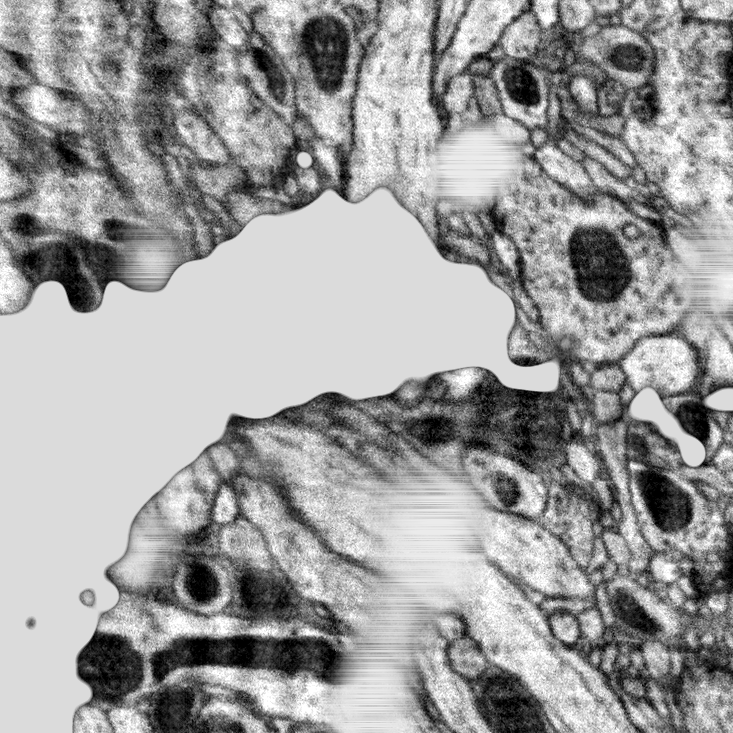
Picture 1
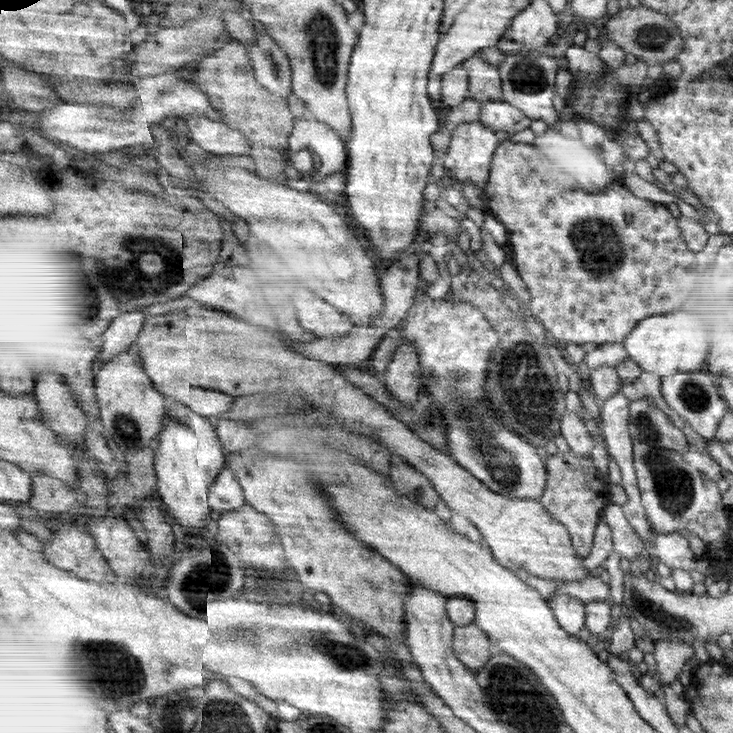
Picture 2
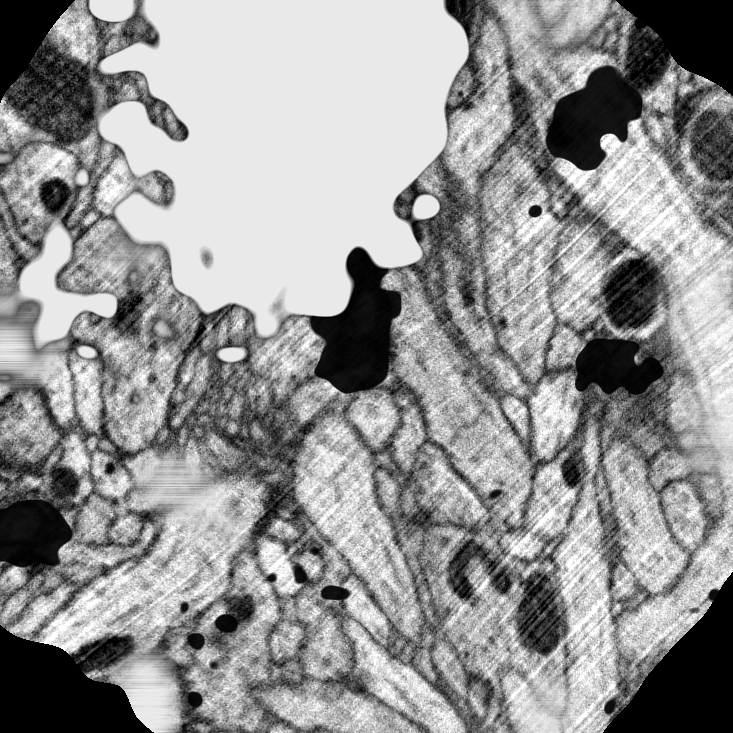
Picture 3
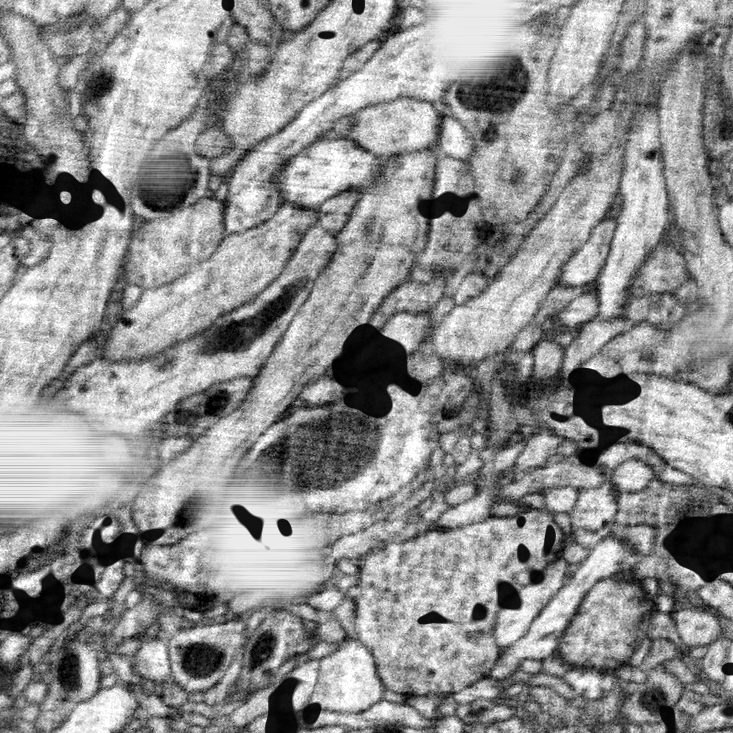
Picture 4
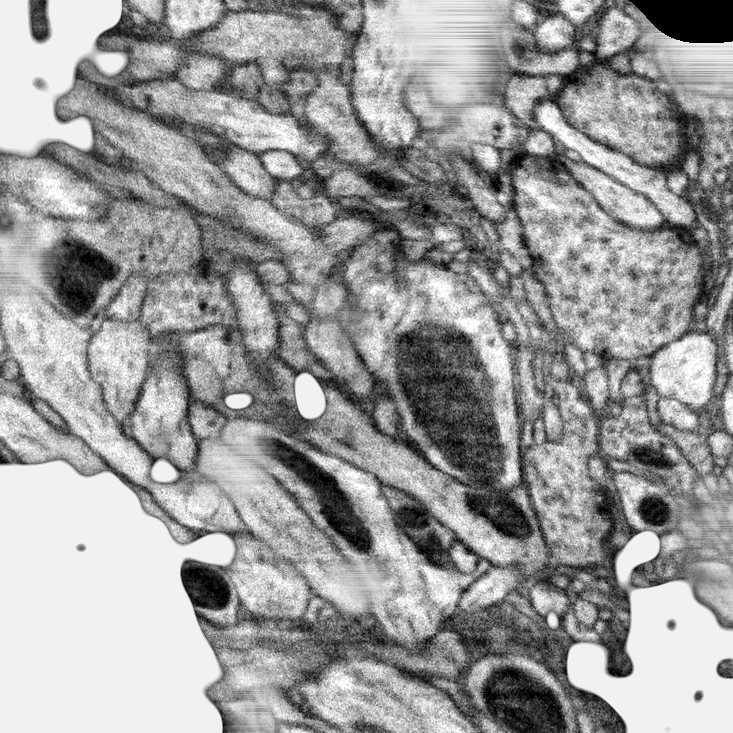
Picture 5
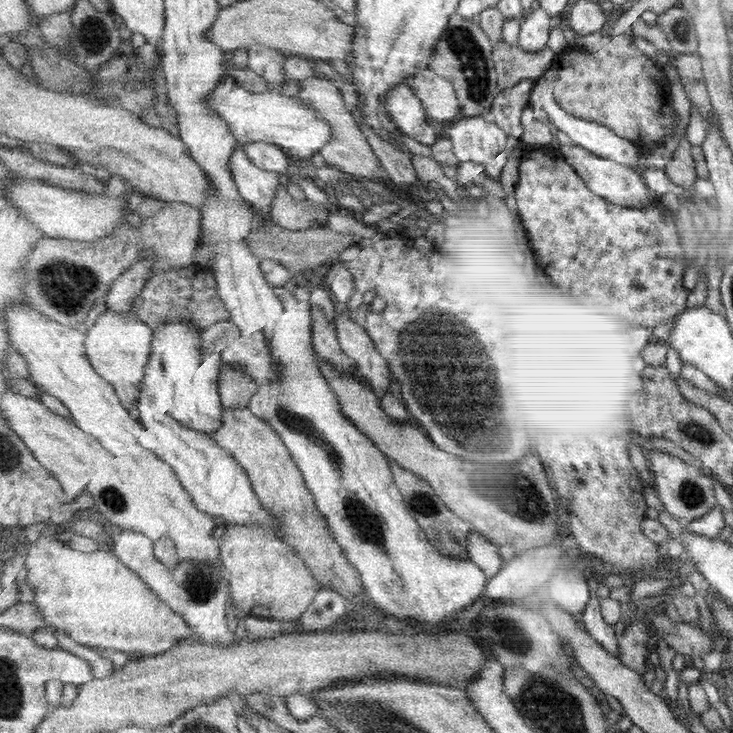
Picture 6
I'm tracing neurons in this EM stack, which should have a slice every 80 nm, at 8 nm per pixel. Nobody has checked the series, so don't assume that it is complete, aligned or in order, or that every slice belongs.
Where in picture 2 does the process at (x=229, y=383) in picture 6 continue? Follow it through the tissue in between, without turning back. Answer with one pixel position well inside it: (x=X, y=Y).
(x=208, y=402)

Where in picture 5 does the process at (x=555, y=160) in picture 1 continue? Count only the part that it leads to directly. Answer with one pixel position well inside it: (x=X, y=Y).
(x=631, y=208)

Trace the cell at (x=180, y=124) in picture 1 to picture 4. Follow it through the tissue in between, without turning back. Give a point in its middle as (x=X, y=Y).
(x=585, y=267)

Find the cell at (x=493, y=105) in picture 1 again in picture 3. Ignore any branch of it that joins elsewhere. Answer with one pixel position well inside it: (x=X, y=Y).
(x=95, y=513)

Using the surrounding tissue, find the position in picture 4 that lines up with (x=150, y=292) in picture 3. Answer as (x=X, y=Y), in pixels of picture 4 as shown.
(x=428, y=598)

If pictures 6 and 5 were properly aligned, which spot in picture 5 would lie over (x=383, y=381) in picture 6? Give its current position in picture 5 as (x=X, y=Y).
(x=371, y=400)

